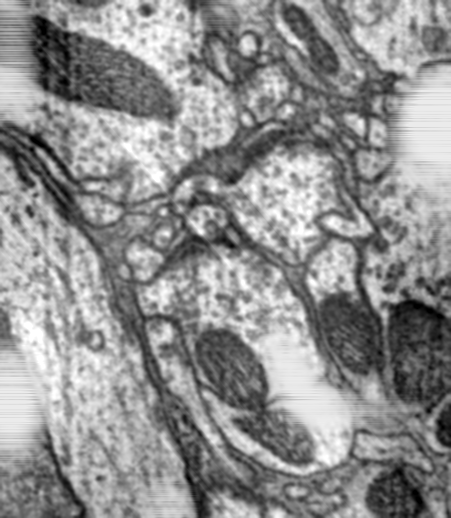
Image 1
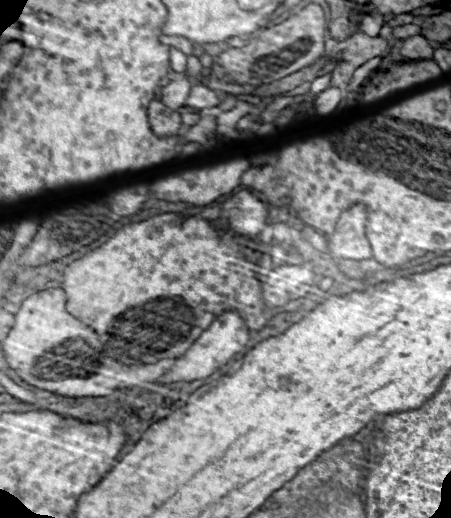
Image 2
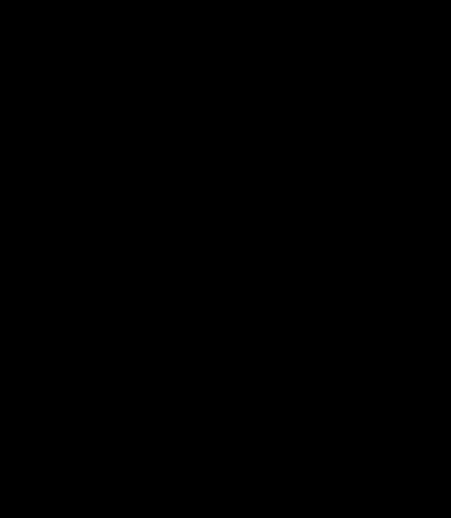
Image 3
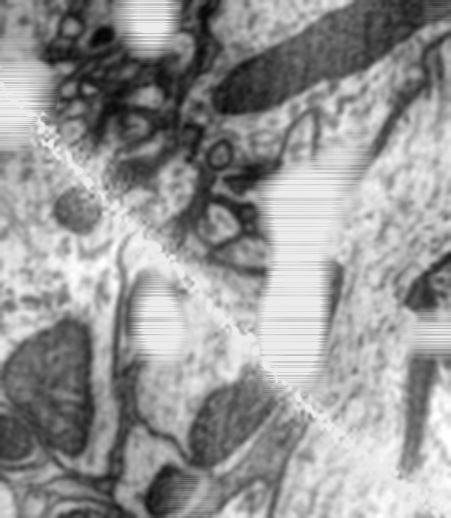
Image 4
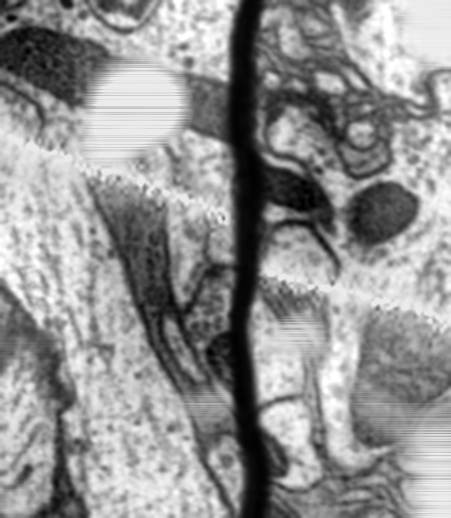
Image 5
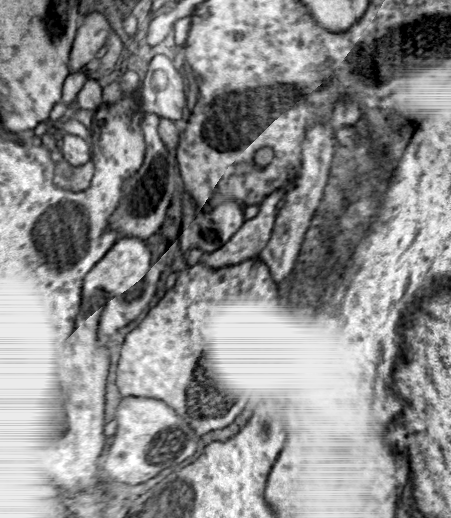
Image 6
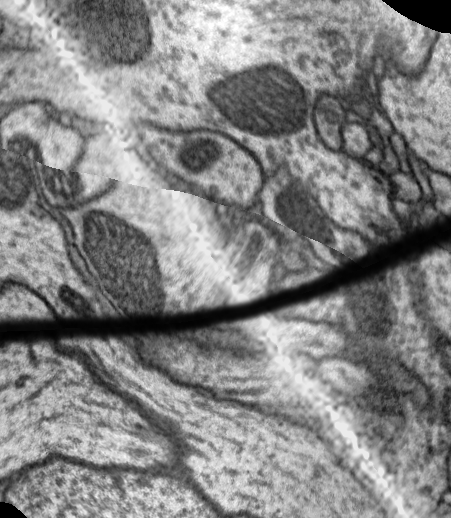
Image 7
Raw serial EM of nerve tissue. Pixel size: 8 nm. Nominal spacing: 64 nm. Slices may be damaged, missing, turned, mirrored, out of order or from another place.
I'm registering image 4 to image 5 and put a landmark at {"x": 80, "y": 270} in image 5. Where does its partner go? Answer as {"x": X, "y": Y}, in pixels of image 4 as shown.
{"x": 364, "y": 251}

